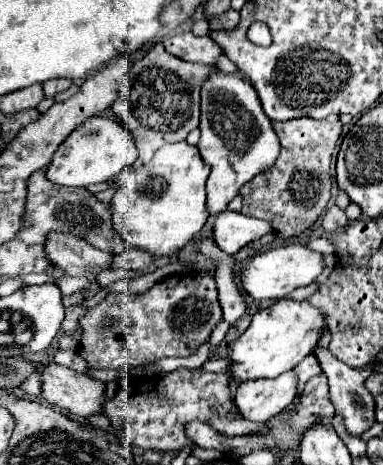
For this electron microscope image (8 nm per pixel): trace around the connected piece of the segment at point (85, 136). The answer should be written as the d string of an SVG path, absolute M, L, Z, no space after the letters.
M91 117L81 125L77 131L73 131L57 149L53 155L45 175L49 181L65 187L87 187L91 183L103 183L111 181L115 175L133 165L137 159L137 147L131 137L131 133L121 127L113 119L105 117Z

